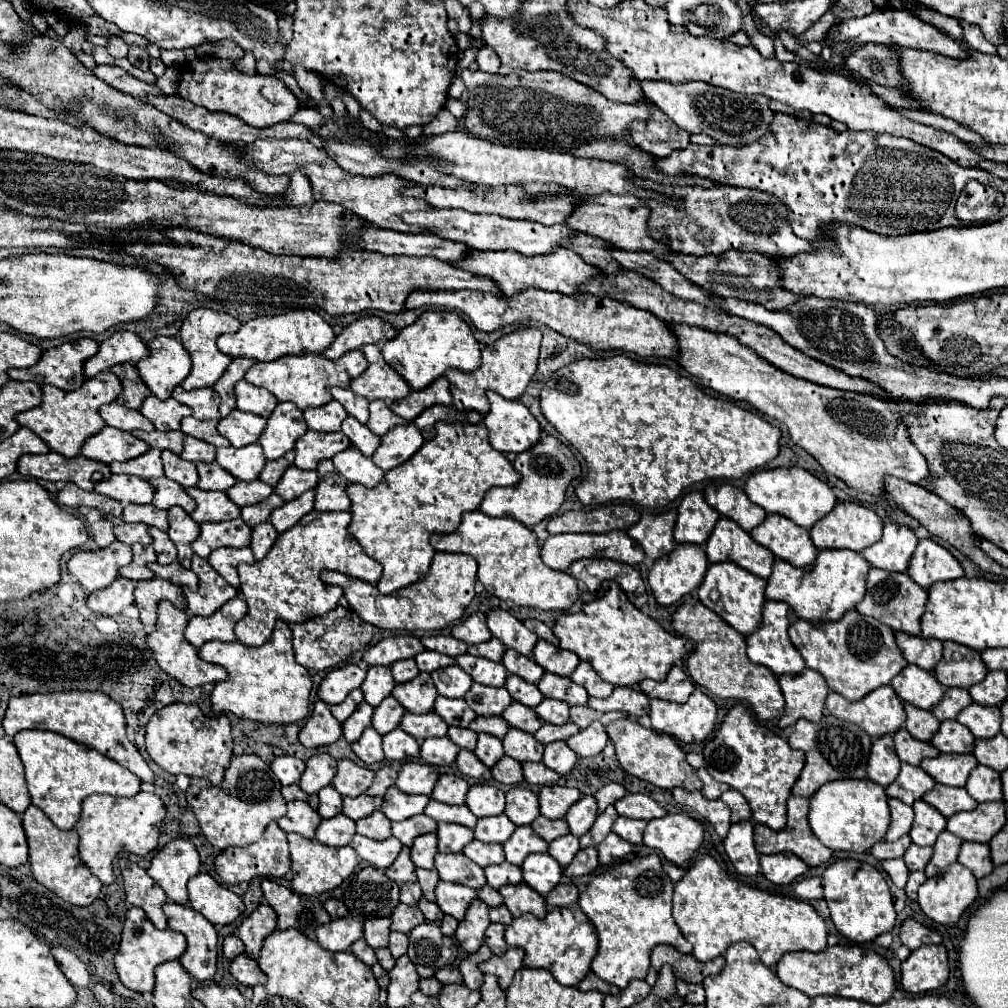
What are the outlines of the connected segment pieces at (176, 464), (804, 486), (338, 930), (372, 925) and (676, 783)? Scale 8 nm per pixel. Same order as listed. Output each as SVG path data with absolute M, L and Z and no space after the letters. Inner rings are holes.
M162 451L162 463L164 463L166 477L180 483L182 487L194 487L198 483L196 465L184 461L180 455L174 455L172 451Z
M778 467L778 469L762 469L758 473L752 473L744 485L744 491L750 497L750 501L760 505L766 513L784 515L804 529L810 529L836 505L834 491L802 467L788 467L788 469Z
M354 917L332 919L316 929L316 941L328 951L348 951L362 937L362 923Z
M388 917L368 919L364 923L364 939L372 949L388 947L388 935L390 935L390 919Z
M618 719L606 725L606 733L616 747L616 759L620 761L620 767L626 773L668 791L674 787L682 787L688 791L696 791L702 787L702 781L696 775L696 769L688 765L686 753L678 747L678 743L672 737L656 733L654 729L644 729L638 721L632 721L632 719Z

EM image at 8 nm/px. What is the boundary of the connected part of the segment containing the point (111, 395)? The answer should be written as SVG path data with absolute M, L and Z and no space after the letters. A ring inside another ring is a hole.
M104 371L96 377L86 379L82 387L74 391L60 391L58 387L42 385L42 403L36 409L18 413L16 421L22 427L32 429L54 453L60 453L70 459L80 453L80 447L88 437L92 437L104 427L104 421L98 415L98 407L102 403L112 403L118 397L118 393L122 393L122 385L112 371Z

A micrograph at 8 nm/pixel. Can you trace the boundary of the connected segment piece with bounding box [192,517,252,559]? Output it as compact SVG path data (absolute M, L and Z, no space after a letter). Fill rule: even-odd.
M238 517L224 523L202 523L200 537L192 543L192 549L200 557L208 557L218 547L248 547L252 529Z

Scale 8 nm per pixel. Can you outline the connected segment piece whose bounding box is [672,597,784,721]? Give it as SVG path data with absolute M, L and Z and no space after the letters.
M696 597L684 599L672 615L672 627L678 635L694 643L694 651L686 661L688 675L694 683L706 687L720 699L742 699L748 701L756 717L768 721L784 711L784 695L780 691L776 675L764 665L754 665L746 657L744 635L734 631L722 617L702 605Z

